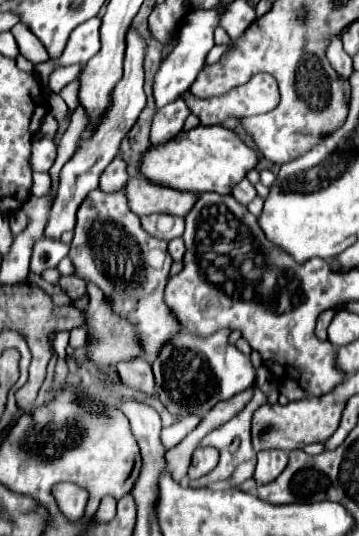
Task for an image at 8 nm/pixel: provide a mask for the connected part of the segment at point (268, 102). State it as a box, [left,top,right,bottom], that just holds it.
[183,73,279,124]

